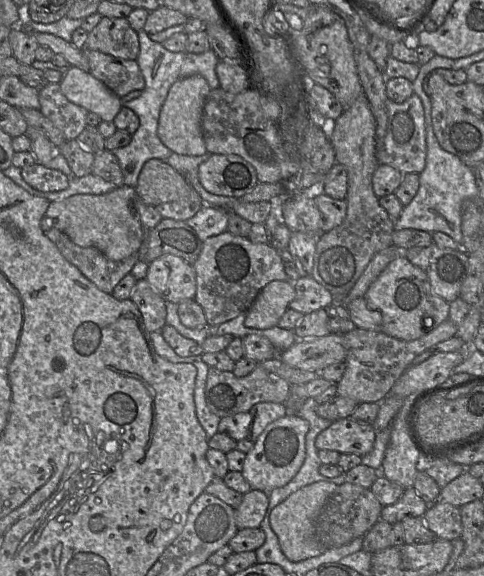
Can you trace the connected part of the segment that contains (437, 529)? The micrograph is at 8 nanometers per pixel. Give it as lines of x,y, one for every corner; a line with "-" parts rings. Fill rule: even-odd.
438,501
437,504
427,509
423,521
428,529
435,533
437,539
458,539
462,533
462,522
459,507

